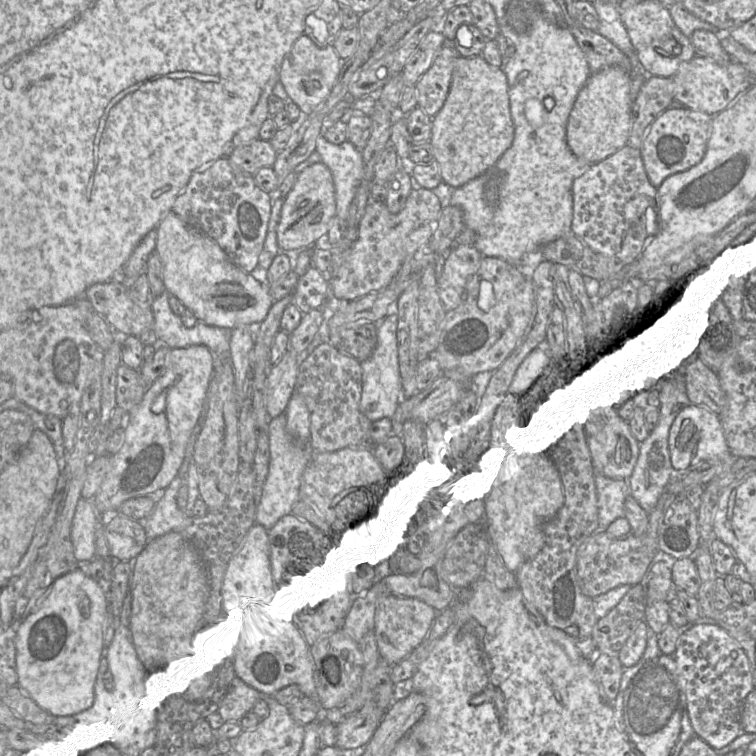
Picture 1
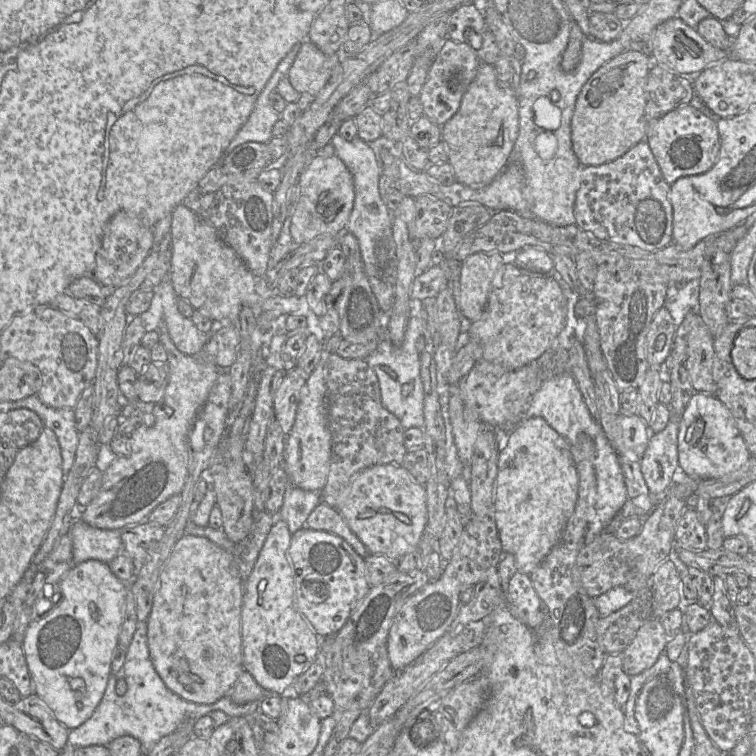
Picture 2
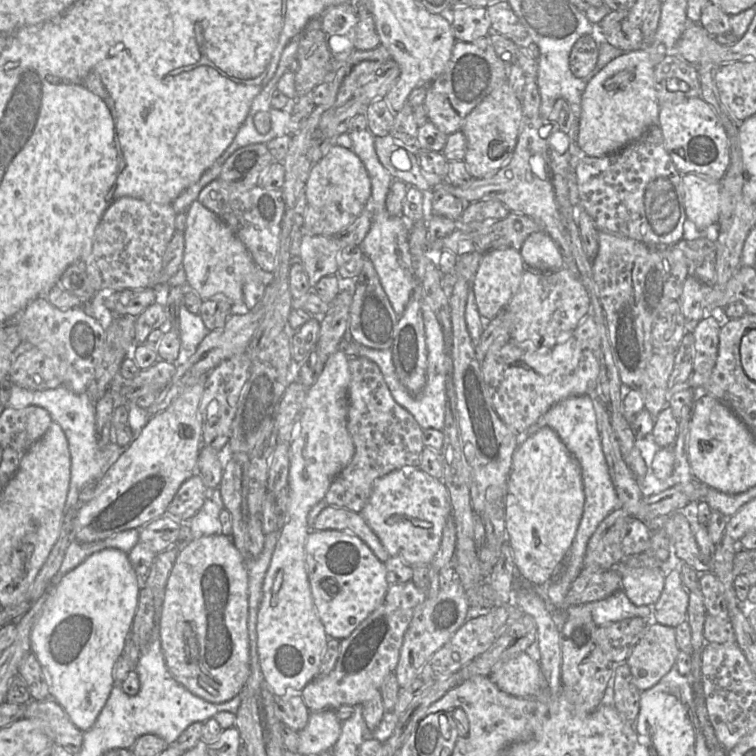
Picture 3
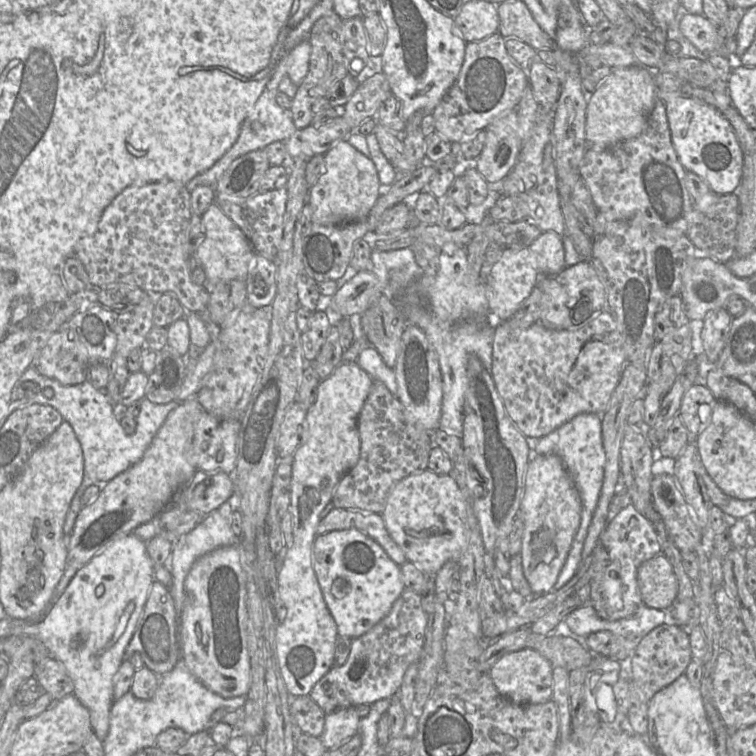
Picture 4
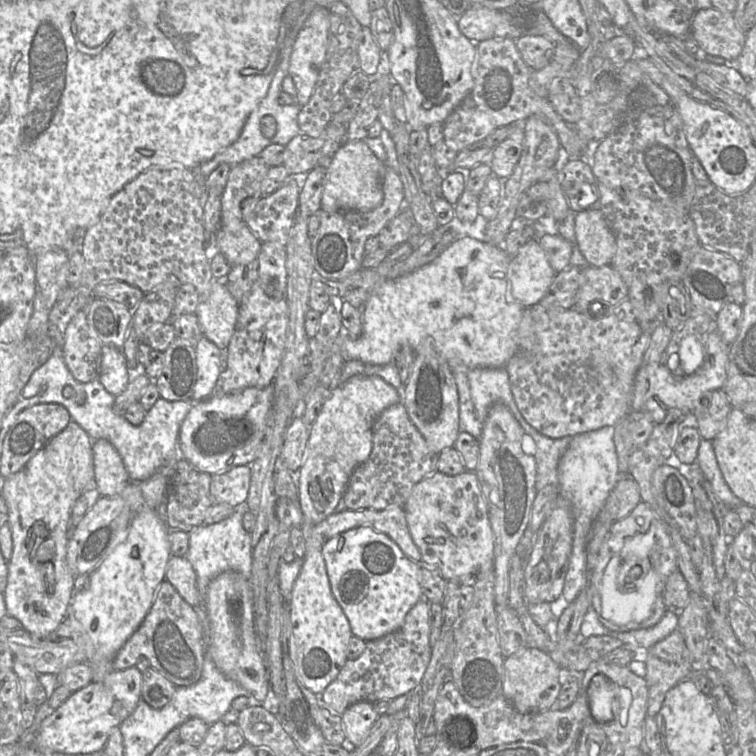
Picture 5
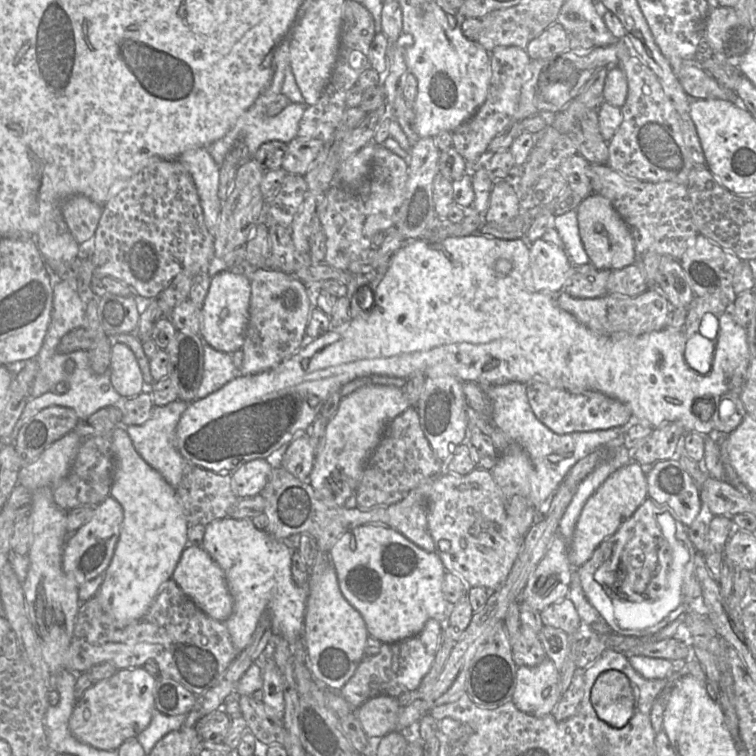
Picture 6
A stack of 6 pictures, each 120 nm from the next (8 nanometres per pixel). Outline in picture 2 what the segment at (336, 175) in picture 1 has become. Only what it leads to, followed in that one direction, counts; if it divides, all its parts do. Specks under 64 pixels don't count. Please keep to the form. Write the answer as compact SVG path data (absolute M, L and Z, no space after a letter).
M338 133L331 139L331 144L334 147L335 155L347 166L354 181L355 199L347 223L347 230L357 237L372 291L381 308L389 313L394 303L394 257L396 251L392 235L392 212L387 208L379 191L381 172L375 152L369 143L359 137L348 141Z

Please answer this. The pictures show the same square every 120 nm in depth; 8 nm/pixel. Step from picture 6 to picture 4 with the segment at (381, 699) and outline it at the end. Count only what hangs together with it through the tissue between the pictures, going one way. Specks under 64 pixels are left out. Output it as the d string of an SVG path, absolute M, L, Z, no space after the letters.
M354 706L326 713L324 730L319 738L328 750L337 748L358 732L359 722Z

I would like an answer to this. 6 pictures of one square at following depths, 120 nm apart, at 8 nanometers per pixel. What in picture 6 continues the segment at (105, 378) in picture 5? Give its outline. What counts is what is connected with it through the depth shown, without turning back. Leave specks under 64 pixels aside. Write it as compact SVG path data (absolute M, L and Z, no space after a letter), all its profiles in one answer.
M124 343L112 344L109 373L111 384L122 400L137 396L147 389L137 359Z

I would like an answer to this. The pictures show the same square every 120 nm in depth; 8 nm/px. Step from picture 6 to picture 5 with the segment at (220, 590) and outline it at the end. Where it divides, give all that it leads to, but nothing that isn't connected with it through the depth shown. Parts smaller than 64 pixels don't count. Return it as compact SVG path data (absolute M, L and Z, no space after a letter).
M184 556L171 557L166 566L165 580L173 585L180 596L192 607L201 607L203 596L197 587L194 568Z

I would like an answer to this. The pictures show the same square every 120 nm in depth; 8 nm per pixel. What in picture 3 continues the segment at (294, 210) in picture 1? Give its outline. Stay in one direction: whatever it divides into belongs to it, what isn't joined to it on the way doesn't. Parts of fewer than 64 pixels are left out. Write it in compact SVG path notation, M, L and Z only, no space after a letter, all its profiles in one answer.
M334 144L319 162L313 164L305 193L304 234L336 236L365 209L371 197L371 180L363 162L352 149Z

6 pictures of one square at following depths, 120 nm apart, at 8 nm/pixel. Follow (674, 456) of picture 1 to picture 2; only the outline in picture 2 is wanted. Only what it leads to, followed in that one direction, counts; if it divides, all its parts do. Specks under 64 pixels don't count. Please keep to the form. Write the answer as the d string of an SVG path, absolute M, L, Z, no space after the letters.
M695 392L678 430L678 461L681 470L694 479L722 478L745 465L751 454L727 407L712 394Z

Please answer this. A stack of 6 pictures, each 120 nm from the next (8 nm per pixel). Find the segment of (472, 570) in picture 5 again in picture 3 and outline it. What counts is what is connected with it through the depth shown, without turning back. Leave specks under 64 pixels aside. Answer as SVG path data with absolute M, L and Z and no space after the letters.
M402 468L374 482L370 498L360 514L390 557L397 557L410 566L431 565L439 549L445 523L451 516L451 502L441 479L420 468Z

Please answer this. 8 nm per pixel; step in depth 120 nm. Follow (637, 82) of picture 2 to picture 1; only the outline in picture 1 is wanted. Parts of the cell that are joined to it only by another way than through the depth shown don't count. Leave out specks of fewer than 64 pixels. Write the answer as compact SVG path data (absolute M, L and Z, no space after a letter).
M618 66L604 68L588 78L577 96L567 124L567 143L577 157L593 165L628 144L635 99L631 84L632 74Z

